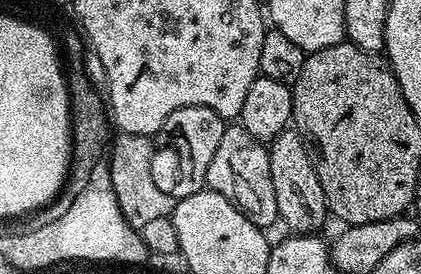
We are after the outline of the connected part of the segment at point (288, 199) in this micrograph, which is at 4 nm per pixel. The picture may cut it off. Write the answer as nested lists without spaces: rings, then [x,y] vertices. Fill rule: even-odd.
[[[289,128],[272,139],[268,146],[270,156],[270,176],[274,180],[274,196],[278,200],[279,221],[289,226],[289,231],[310,234],[319,231],[324,217],[329,217],[328,201],[318,180],[315,161],[303,134]]]

